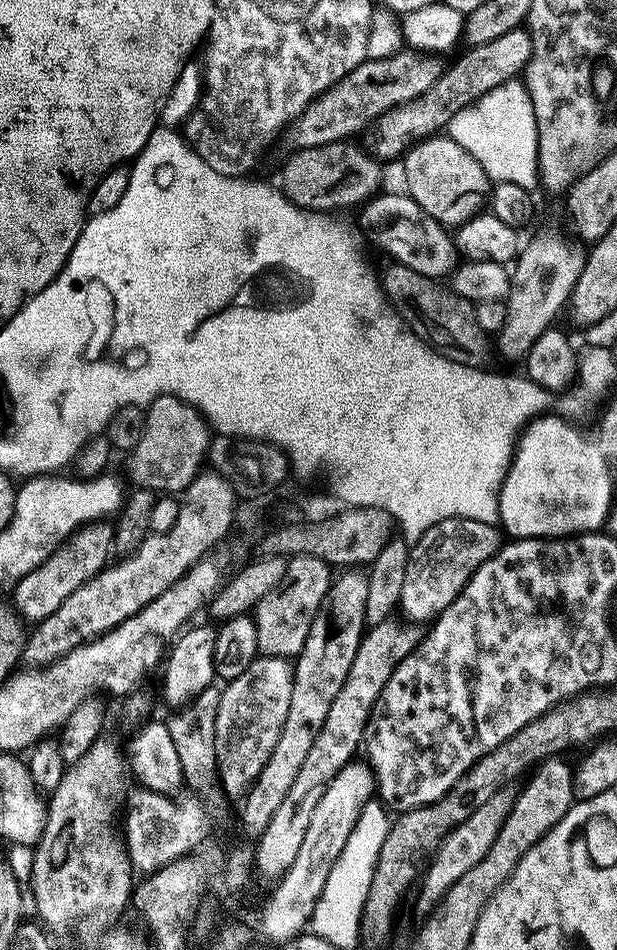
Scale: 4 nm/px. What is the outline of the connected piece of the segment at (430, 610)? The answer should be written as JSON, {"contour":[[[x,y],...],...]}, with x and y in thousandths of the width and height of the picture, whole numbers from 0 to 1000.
{"contour":[[[763,543],[718,547],[702,556],[690,557],[665,577],[647,643],[655,643],[653,647],[668,655],[690,655],[710,648],[752,622],[768,600],[775,600],[781,592],[788,592],[814,576],[810,564],[814,565],[814,560],[804,552],[768,549]]]}

